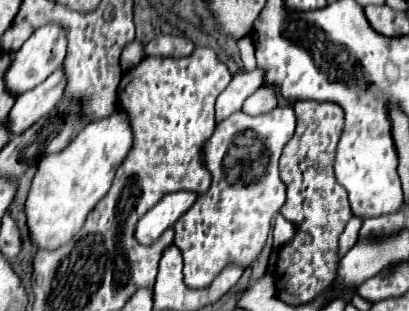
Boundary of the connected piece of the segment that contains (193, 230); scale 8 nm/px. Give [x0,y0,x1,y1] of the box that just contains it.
[175,105,295,289]

